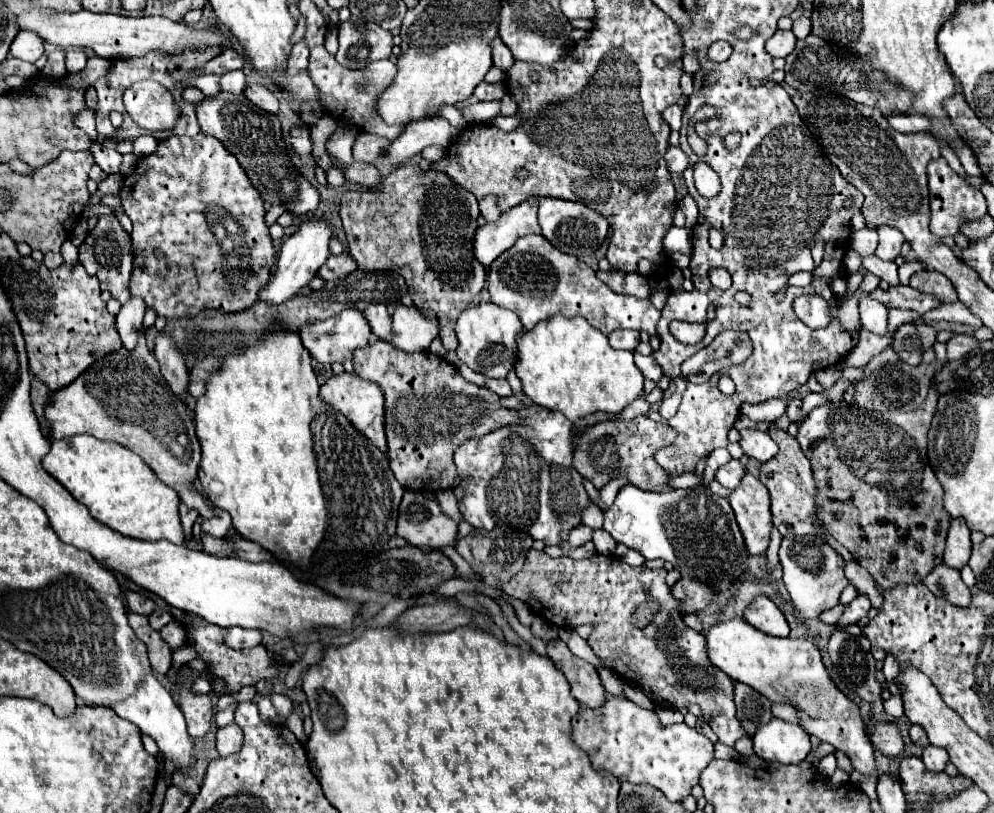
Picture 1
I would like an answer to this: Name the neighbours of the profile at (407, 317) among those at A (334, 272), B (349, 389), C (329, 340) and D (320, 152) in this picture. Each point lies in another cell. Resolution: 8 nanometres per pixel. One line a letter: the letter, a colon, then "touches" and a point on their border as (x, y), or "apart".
A: apart
B: apart
C: apart
D: apart

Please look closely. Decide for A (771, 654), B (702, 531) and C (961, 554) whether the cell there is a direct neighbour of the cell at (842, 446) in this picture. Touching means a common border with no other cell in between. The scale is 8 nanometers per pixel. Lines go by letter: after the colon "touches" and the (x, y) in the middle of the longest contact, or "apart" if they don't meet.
A: apart
B: apart
C: touches (945, 540)

